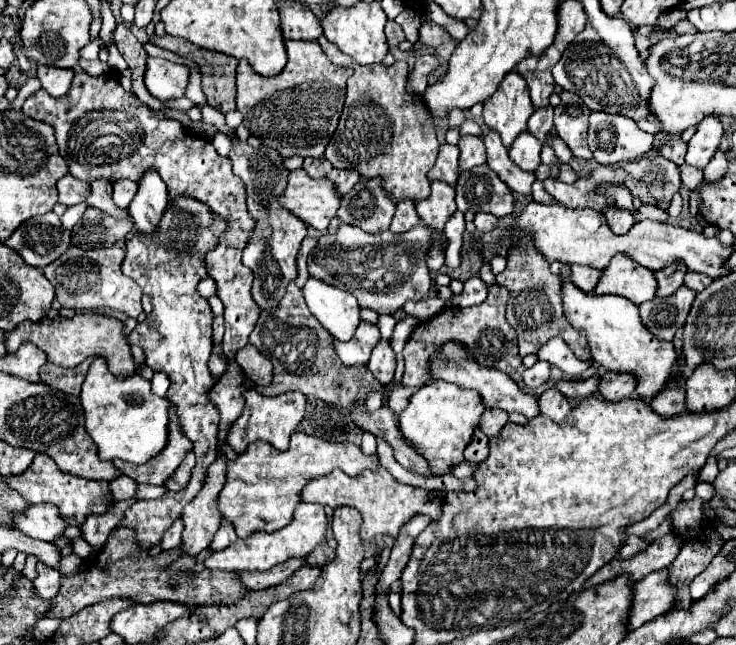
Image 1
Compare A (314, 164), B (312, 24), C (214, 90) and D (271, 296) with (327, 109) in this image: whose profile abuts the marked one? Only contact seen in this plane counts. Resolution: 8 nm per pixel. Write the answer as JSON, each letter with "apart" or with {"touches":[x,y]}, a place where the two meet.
{"A":{"touches":[314,156]},"B":{"touches":[301,39]},"C":{"touches":[235,83]},"D":{"touches":[274,149]}}

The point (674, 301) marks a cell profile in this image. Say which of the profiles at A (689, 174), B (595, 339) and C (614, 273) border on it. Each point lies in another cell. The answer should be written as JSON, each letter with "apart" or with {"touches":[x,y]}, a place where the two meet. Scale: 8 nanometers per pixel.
{"A":"apart","B":{"touches":[648,330]},"C":{"touches":[647,301]}}

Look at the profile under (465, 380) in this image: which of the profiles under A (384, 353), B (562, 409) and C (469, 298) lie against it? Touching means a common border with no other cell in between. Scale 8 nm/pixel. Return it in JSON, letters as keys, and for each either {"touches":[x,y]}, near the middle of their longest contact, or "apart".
{"A":"apart","B":{"touches":[538,405]},"C":"apart"}

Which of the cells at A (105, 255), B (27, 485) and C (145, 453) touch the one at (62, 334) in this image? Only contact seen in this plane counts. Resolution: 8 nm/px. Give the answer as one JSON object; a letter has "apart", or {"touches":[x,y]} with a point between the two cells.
{"A":{"touches":[85,310]},"B":"apart","C":{"touches":[110,370]}}

